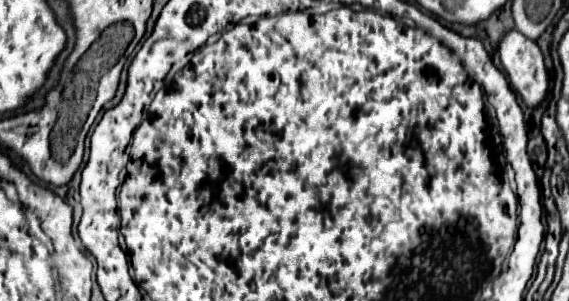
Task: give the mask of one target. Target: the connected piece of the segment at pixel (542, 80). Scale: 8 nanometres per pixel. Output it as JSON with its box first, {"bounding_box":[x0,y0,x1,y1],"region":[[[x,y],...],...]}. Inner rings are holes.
{"bounding_box":[498,28,548,106],"region":[[[512,28],[500,38],[498,56],[512,88],[528,106],[538,106],[548,90],[548,72],[538,44]]]}

